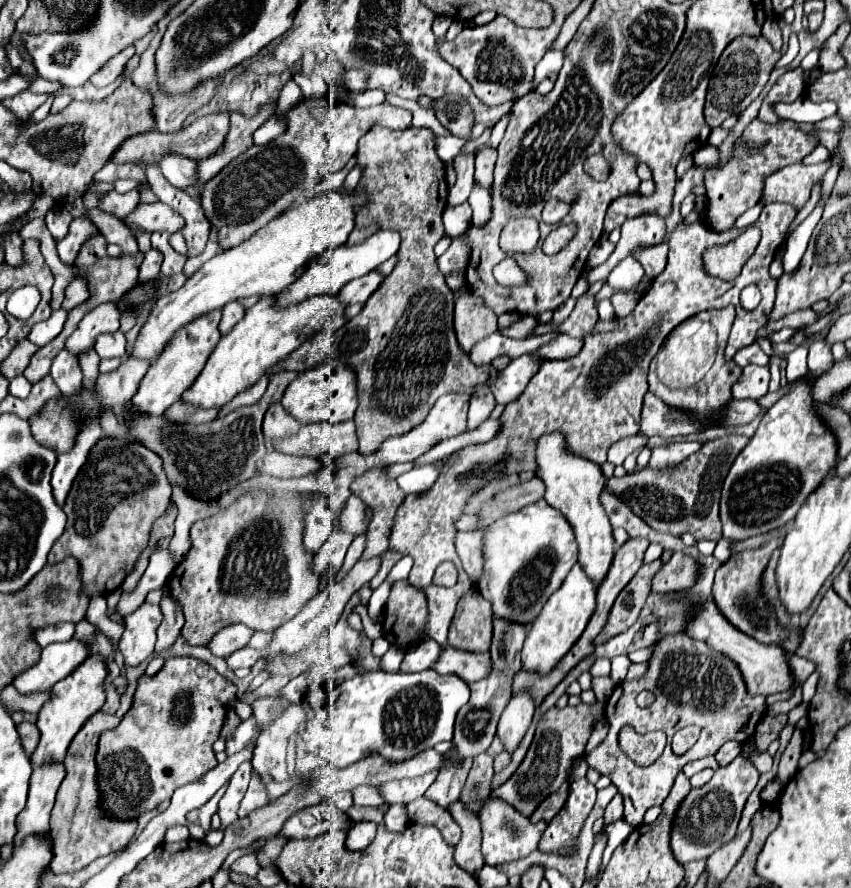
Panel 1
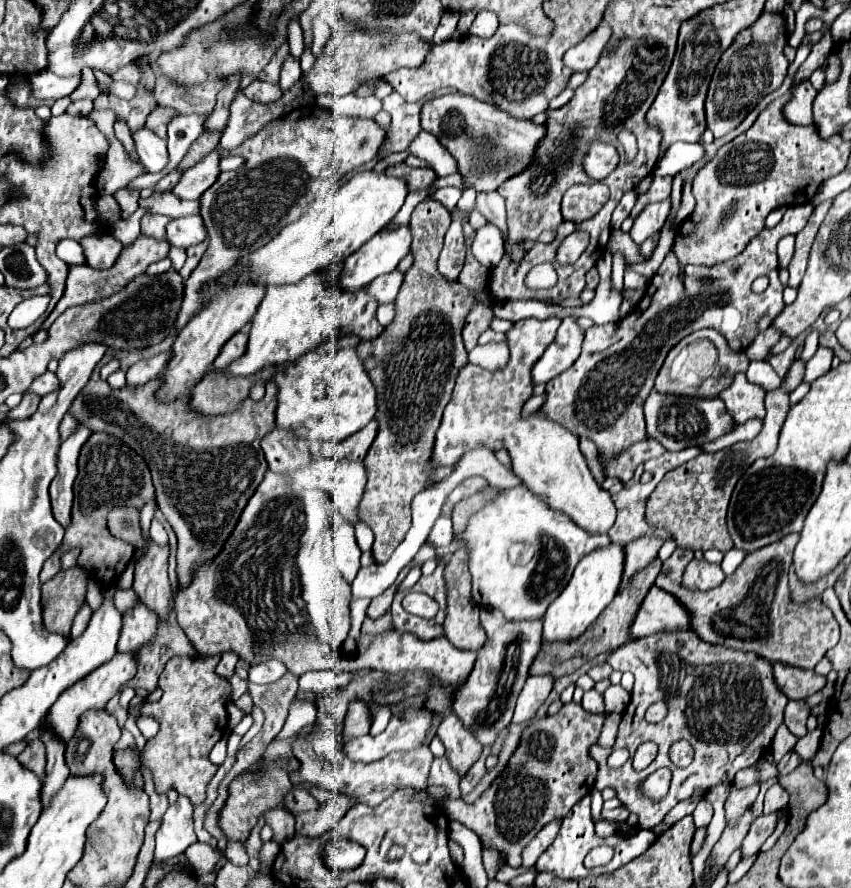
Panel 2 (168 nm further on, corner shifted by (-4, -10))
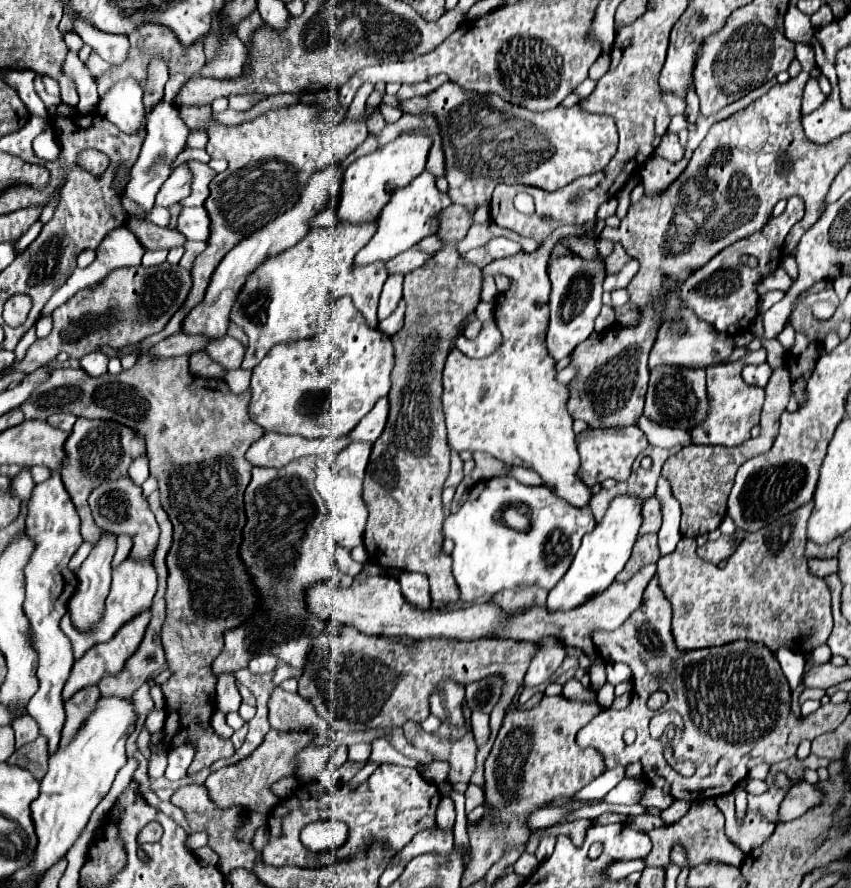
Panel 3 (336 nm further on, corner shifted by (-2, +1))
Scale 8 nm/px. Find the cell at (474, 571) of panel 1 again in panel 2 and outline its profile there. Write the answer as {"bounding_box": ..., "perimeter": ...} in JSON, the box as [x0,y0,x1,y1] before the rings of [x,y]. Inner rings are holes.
{"bounding_box":[428,516,454,546],"perimeter":[[[440,516],[440,520],[436,522],[436,526],[432,528],[428,540],[434,546],[450,546],[454,536],[451,516]]]}

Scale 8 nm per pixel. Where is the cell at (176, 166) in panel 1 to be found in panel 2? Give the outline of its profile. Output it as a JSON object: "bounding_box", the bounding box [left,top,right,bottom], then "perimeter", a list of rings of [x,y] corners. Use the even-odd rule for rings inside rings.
{"bounding_box":[134,128,168,172],"perimeter":[[[142,128],[134,134],[136,152],[140,156],[146,172],[162,172],[168,166],[168,146],[166,140],[158,138],[152,130]]]}

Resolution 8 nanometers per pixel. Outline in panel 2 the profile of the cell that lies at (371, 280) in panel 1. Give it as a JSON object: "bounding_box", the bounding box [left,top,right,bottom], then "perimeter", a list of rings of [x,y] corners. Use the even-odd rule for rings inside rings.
{"bounding_box":[364,270,404,304],"perimeter":[[[394,270],[390,274],[382,274],[376,280],[372,280],[370,284],[364,286],[364,290],[368,292],[368,296],[372,296],[378,304],[390,304],[394,302],[398,288],[404,280],[404,274],[400,270]]]}

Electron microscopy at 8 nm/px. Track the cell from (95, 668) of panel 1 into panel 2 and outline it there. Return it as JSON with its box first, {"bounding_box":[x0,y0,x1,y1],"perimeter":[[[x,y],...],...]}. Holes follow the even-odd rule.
{"bounding_box":[44,652,136,742],"perimeter":[[[118,652],[110,662],[96,668],[94,672],[90,672],[90,676],[84,676],[84,680],[78,680],[80,684],[74,684],[66,692],[62,692],[62,696],[56,700],[56,704],[48,710],[48,714],[44,718],[44,730],[52,732],[54,736],[60,736],[64,742],[68,742],[80,724],[80,716],[88,710],[106,710],[106,704],[110,702],[110,698],[114,694],[118,694],[120,686],[126,684],[134,674],[136,674],[136,658],[132,654]]]}

